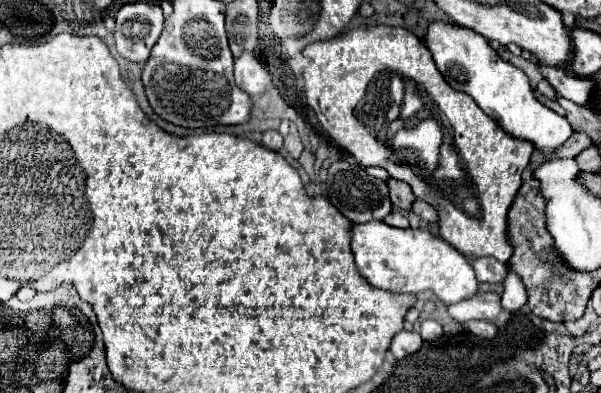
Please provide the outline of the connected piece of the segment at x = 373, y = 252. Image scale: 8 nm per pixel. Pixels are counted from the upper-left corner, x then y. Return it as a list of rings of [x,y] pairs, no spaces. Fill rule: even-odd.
[[[370,220],[364,224],[352,224],[350,240],[356,268],[374,288],[396,294],[418,294],[424,292],[424,288],[430,288],[446,306],[478,294],[478,280],[470,262],[428,230],[400,230],[380,220]]]

